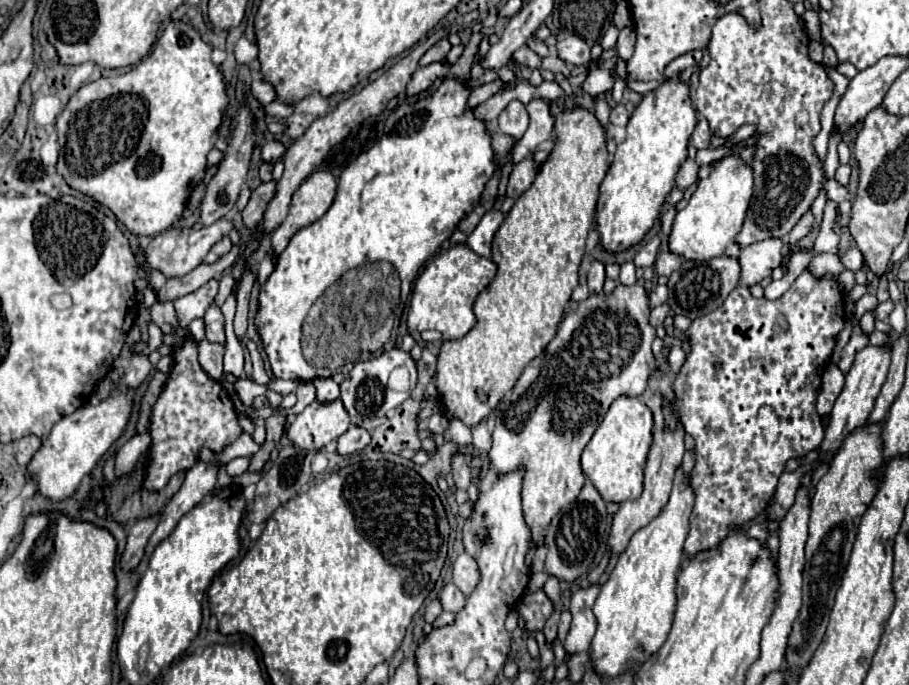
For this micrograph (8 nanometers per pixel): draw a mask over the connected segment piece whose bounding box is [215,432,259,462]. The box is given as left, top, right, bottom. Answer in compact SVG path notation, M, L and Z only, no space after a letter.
M243 432L231 446L227 446L221 454L215 454L215 456L217 456L217 462L231 462L237 456L253 456L257 450L259 446L253 442L253 438Z

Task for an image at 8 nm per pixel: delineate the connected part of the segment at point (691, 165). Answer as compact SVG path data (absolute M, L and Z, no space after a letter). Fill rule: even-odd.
M687 158L687 160L683 162L683 166L681 166L679 174L677 174L677 180L675 180L677 188L685 190L687 186L691 186L691 184L697 180L697 172L699 172L697 162L695 162L695 160L691 160L691 158Z

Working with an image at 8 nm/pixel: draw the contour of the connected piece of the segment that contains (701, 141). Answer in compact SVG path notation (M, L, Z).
M699 116L697 126L695 126L695 132L691 134L691 144L695 148L707 148L709 146L709 138L711 138L709 124L707 124L707 120L703 116Z

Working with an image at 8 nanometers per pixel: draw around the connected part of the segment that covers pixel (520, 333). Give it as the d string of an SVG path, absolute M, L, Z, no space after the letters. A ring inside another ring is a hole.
M549 102L549 110L557 120L555 146L549 158L539 166L531 188L521 194L521 198L505 216L503 226L499 226L495 232L491 260L497 264L497 274L475 300L473 310L477 324L463 338L443 342L437 358L437 388L441 400L447 406L447 416L461 418L467 426L475 426L477 422L485 420L503 398L503 394L515 386L523 368L553 340L563 310L571 298L573 288L577 286L577 270L585 254L587 234L593 226L599 184L603 182L609 168L605 128L599 124L593 112L583 106L563 108L559 102ZM479 392L485 392L489 400L481 402Z

